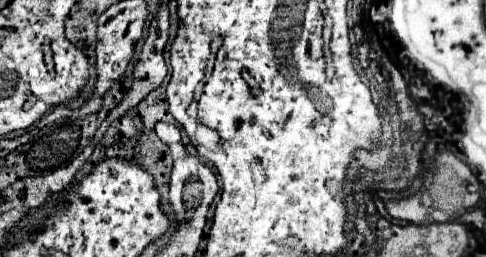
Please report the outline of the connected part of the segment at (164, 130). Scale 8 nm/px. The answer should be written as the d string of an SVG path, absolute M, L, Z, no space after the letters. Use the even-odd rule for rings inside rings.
M159 121L155 125L155 132L157 136L173 136L175 138L175 142L179 142L181 138L181 130L179 130L179 126L175 126L173 123L167 123Z

